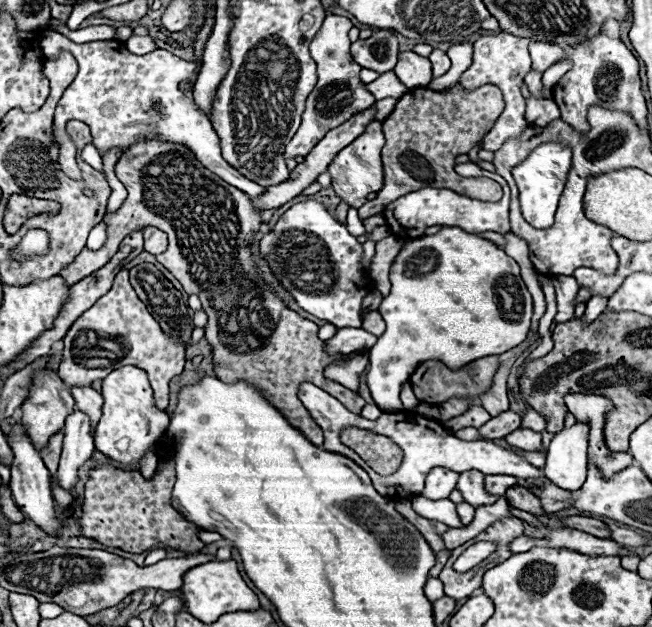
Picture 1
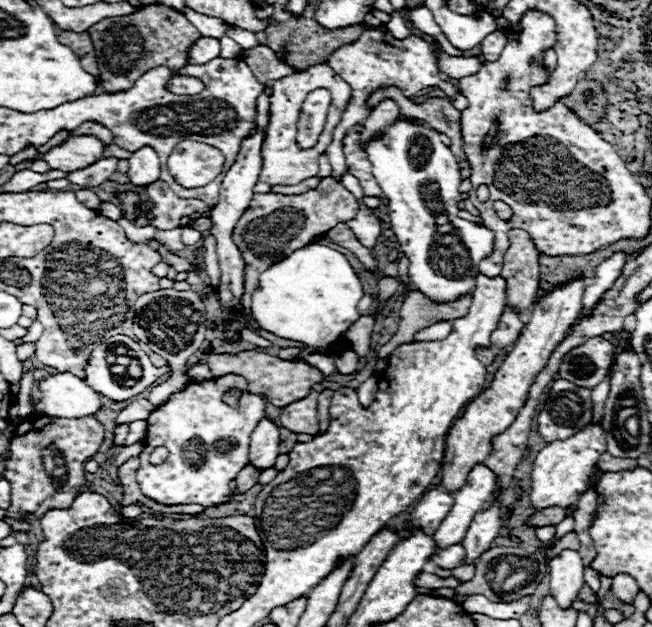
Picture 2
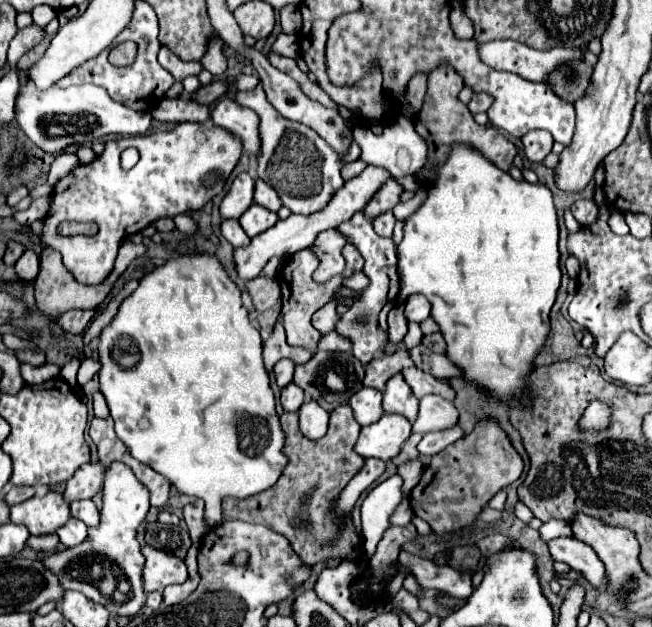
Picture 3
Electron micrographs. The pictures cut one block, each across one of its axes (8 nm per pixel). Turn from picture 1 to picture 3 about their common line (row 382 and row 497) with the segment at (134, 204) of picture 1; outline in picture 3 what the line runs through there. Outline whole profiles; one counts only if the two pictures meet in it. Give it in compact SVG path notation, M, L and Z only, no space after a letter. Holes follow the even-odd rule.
M338 406L330 412L330 428L326 436L320 440L308 440L302 436L298 428L298 414L284 412L280 416L282 430L286 434L286 446L284 452L290 456L290 464L280 476L280 480L268 488L262 494L236 500L228 498L222 502L222 518L224 520L244 520L252 524L264 524L266 528L282 534L288 538L292 550L306 562L306 564L318 564L322 560L330 558L342 558L342 560L354 560L358 562L362 558L360 548L360 534L354 526L340 526L342 520L334 512L334 504L338 500L338 494L344 490L344 486L354 478L354 474L364 466L364 458L354 452L354 444L360 434L360 424L352 416L352 408ZM318 486L314 496L308 504L304 504L306 516L312 522L308 530L296 530L290 526L292 518L296 514L302 514L302 496L308 492L308 488Z

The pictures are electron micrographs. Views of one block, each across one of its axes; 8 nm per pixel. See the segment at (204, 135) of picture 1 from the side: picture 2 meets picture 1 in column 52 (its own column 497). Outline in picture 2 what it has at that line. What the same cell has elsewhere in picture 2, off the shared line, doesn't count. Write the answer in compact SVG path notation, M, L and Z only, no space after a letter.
M496 30L496 32L488 34L488 36L482 40L482 44L480 44L480 54L490 62L490 56L500 54L500 50L504 48L504 44L506 44L506 34L500 32L500 30Z

